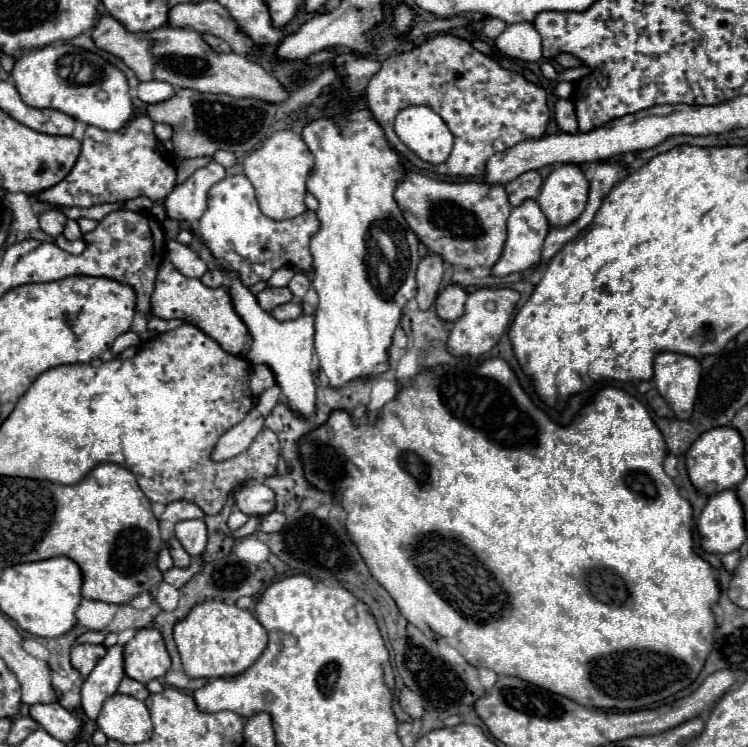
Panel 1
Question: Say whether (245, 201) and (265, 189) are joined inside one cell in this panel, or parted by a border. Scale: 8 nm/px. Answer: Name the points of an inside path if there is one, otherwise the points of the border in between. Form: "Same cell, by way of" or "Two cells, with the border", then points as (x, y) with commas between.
Two cells, with the border (241, 172), (248, 177), (250, 183), (254, 186), (260, 211), (266, 217), (275, 220), (293, 219), (307, 210)

